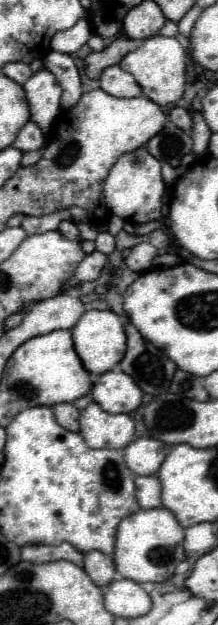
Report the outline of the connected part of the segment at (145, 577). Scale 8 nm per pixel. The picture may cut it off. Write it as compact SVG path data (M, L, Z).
M160 483L160 509L140 509L118 525L118 535L116 535L116 549L114 549L114 565L118 575L132 579L136 583L146 583L146 581L166 581L170 577L170 567L172 567L172 555L174 547L182 543L184 539L184 529L176 521L176 517L162 507L161 501L162 485Z

